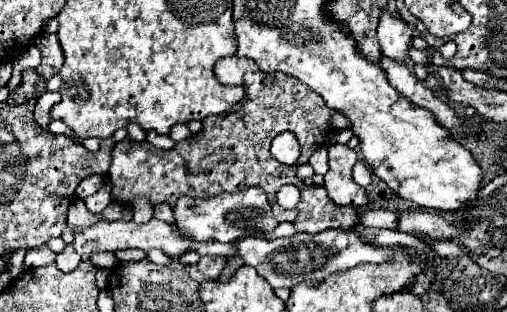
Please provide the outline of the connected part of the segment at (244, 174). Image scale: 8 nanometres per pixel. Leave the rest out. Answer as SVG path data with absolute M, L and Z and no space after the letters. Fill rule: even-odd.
M219 58L219 62L215 62L215 76L219 82L241 84L245 88L243 102L227 114L205 118L201 132L177 142L171 150L159 150L149 142L135 142L131 138L117 142L111 152L111 166L107 172L113 186L111 198L131 206L137 196L145 196L151 206L169 204L173 208L181 196L207 198L221 192L237 192L257 186L269 196L275 218L279 222L293 222L297 232L317 234L327 228L349 230L355 226L355 208L333 204L323 186L308 186L295 176L297 166L307 164L309 156L319 146L327 144L329 132L333 130L331 118L335 110L328 108L323 98L308 86L303 86L300 80L287 74L263 74L263 70L255 70L255 62L249 58ZM285 130L293 132L301 146L301 156L293 166L277 162L269 152L271 140ZM283 184L295 184L301 190L301 202L295 210L283 210L275 202L275 194Z

